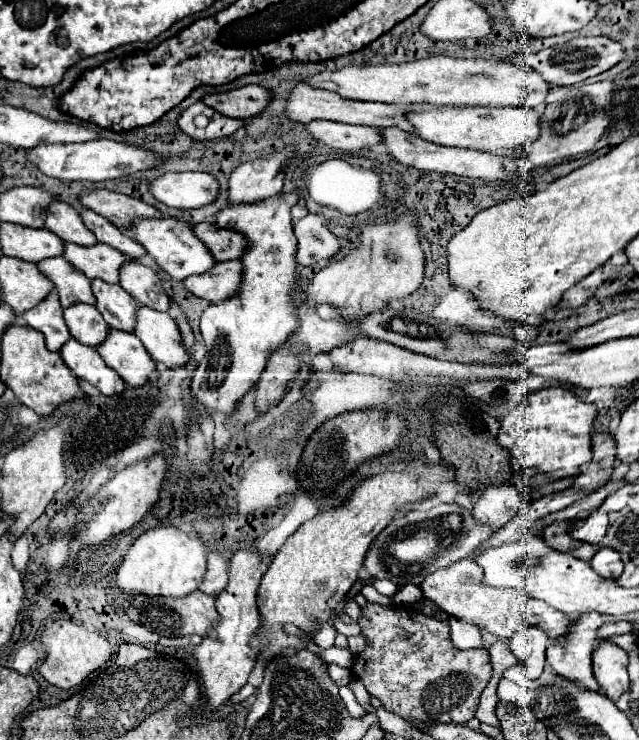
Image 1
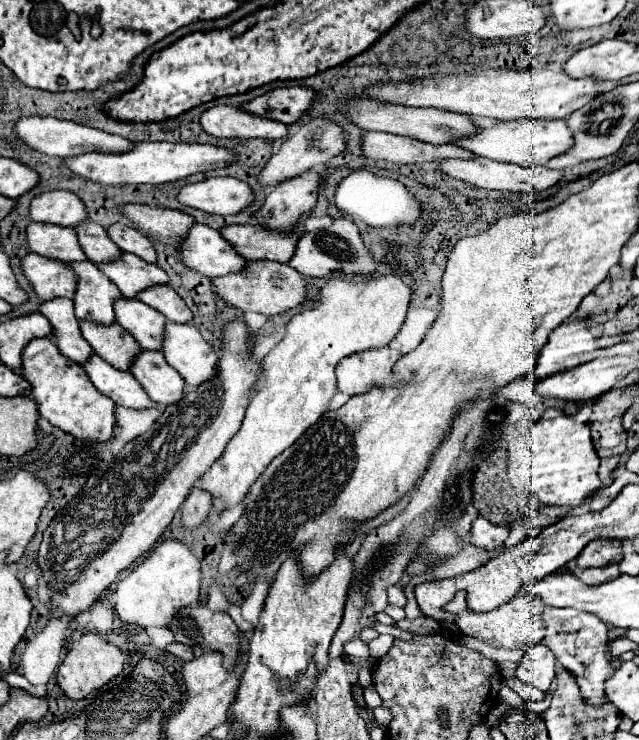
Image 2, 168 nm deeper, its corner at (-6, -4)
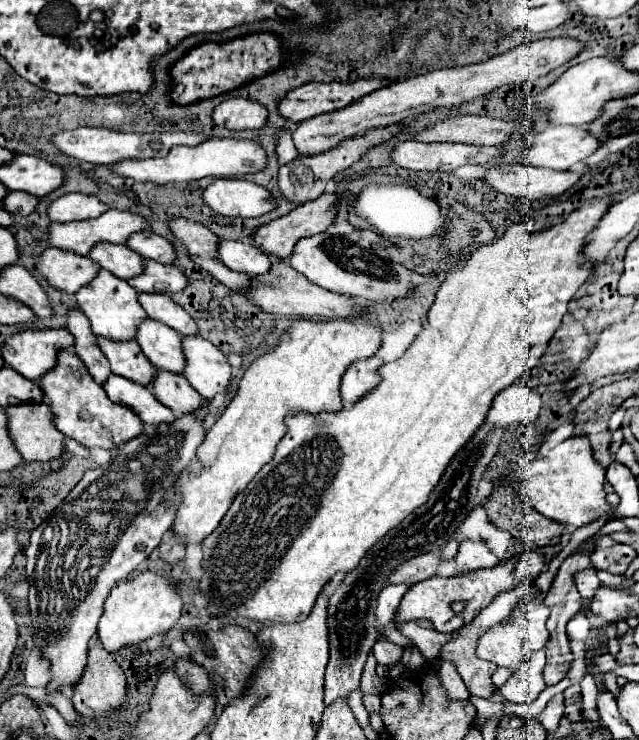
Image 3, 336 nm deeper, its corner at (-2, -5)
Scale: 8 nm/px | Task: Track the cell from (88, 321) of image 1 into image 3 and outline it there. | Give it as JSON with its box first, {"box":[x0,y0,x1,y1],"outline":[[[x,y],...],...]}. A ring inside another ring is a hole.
{"box":[97,337,155,387],"outline":[[[97,337],[97,345],[109,359],[113,373],[137,381],[145,387],[151,385],[151,369],[155,367],[147,361],[135,341],[113,341],[107,337]]]}

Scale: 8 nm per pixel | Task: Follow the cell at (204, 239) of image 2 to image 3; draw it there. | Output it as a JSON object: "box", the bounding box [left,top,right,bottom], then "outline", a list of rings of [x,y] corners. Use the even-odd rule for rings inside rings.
{"box":[217,239,271,275],"outline":[[[221,239],[217,245],[217,259],[229,269],[247,275],[261,275],[271,267],[269,257],[263,255],[261,249],[243,241]]]}

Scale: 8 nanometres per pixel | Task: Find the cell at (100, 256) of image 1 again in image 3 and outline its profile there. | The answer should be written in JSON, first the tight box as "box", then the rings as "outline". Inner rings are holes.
{"box":[127,261,187,293],"outline":[[[145,261],[143,273],[127,279],[137,293],[175,293],[185,289],[187,279],[175,265],[163,265],[157,261]]]}

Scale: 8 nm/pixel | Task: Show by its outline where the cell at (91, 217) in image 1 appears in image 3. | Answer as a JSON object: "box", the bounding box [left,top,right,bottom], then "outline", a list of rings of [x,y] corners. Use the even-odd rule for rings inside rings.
{"box":[127,231,175,263],"outline":[[[137,231],[137,233],[129,235],[127,247],[131,247],[135,253],[143,255],[143,259],[153,259],[157,263],[171,263],[175,257],[171,243],[151,231]]]}

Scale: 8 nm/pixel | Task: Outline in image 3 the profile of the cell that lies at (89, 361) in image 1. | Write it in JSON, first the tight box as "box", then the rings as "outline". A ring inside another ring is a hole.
{"box":[103,373,175,425],"outline":[[[111,373],[109,379],[105,381],[103,389],[113,403],[129,407],[143,423],[157,425],[157,423],[171,423],[175,419],[173,411],[167,409],[165,405],[161,405],[147,387],[143,387],[131,379]]]}

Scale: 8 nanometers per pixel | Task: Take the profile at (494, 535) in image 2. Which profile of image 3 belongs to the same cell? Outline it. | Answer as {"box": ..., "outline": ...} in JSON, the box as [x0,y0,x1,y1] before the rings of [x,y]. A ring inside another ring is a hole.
{"box":[455,539,499,573],"outline":[[[465,539],[459,545],[459,553],[455,557],[457,573],[467,573],[475,569],[487,569],[495,567],[499,563],[499,557],[495,557],[485,541],[469,541]]]}

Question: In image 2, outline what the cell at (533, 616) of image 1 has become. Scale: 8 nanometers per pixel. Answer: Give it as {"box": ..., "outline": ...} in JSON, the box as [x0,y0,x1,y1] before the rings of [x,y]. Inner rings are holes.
{"box":[543,608,615,704],"outline":[[[545,608],[543,624],[547,630],[545,644],[555,654],[561,668],[571,672],[581,688],[583,700],[587,704],[603,704],[605,700],[605,682],[615,670],[607,660],[607,644],[609,644],[609,628],[595,614],[579,612],[575,608]]]}

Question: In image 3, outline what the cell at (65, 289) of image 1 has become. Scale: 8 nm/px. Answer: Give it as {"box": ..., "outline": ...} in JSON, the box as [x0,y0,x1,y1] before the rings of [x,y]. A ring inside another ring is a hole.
{"box":[73,269,147,341],"outline":[[[99,269],[95,279],[91,283],[83,285],[73,297],[75,297],[77,305],[79,305],[79,309],[89,319],[93,333],[109,337],[113,341],[129,341],[129,339],[133,339],[135,331],[137,331],[137,325],[147,315],[143,311],[143,307],[139,305],[139,301],[137,301],[135,289],[131,289],[127,285],[127,281],[115,277],[113,273],[109,273],[105,269]]]}

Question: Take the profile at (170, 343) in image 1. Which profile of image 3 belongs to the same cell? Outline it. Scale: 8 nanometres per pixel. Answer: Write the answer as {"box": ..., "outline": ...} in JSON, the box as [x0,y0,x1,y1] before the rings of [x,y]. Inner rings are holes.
{"box":[181,335,231,399],"outline":[[[201,335],[181,337],[181,345],[185,353],[183,377],[191,387],[205,399],[213,399],[225,391],[231,379],[231,367],[225,355]]]}

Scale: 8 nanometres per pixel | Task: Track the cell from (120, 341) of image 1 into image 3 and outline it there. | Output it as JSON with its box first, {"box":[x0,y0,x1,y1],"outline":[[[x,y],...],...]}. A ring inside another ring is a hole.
{"box":[151,369,203,417],"outline":[[[155,369],[151,389],[159,403],[169,407],[177,417],[183,413],[193,413],[203,403],[203,397],[191,389],[189,381],[183,375],[165,369]]]}

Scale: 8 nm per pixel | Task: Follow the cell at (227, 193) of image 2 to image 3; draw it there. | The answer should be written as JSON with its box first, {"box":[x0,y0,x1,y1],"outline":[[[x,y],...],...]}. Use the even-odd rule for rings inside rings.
{"box":[203,179,275,217],"outline":[[[215,179],[203,191],[203,201],[225,217],[259,217],[275,207],[267,189],[245,179]]]}

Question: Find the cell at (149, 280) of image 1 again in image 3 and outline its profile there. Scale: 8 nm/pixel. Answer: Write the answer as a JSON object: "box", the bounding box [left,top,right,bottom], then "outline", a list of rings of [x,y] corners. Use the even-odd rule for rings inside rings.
{"box":[139,293,197,335],"outline":[[[141,293],[139,303],[151,319],[169,325],[177,333],[181,333],[181,335],[195,335],[197,333],[197,325],[193,323],[191,315],[181,305],[177,305],[169,295]]]}

